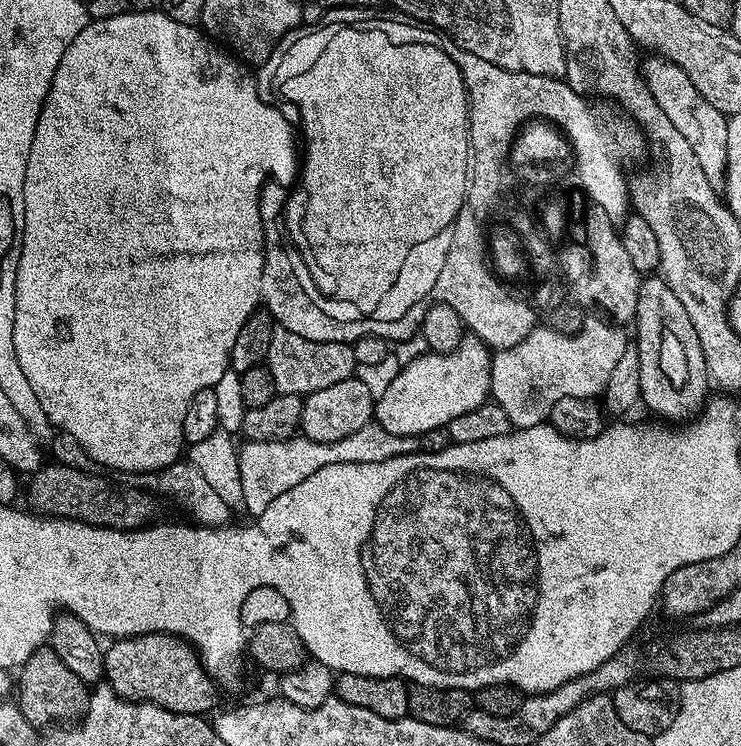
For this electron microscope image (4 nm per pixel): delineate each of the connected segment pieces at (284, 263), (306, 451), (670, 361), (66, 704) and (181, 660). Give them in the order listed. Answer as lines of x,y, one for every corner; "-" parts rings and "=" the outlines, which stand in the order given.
264,188
260,191
260,213
264,227
263,307
268,309
268,313
279,327
294,330
294,334
298,334
298,338
310,338
310,342
349,343
348,332
340,334
340,330
360,330
360,324
366,321
354,315
350,310
340,311
330,298
318,300
318,296
322,294
316,294
318,290
314,290
314,287
308,288
308,282
304,282
304,278
302,278
306,270
302,270
302,266
300,266
304,259
282,243
283,233
280,233
280,228
276,226
276,220
274,220
282,203
283,193
279,188
=
375,422
362,426
358,434
350,434
350,438
342,438
333,444
319,444
303,438
282,441
249,440
239,449
242,494
244,495
243,511
248,511
249,517
252,518
261,516
266,506
270,506
270,502
278,498
278,494
286,494
290,486
298,486
298,482
310,478
314,470
322,470
322,466
334,466
334,462
385,460
400,456
405,451
405,437
390,434
=
648,274
641,279
638,290
638,310
634,321
634,346
638,350
638,370
642,373
640,398
643,407
648,407
656,416
664,420
688,422
700,415
710,393
710,377
706,358
702,358
702,342
690,322
690,314
682,306
682,301
664,280
663,275
=
45,646
38,649
19,669
18,696
19,692
18,706
22,714
36,728
43,729
55,725
52,724
55,720
72,722
83,717
88,708
90,688
82,682
82,678
78,678
78,674
74,674
74,670
70,670
70,666
66,666
66,662
62,662
62,658
58,658
51,647
=
151,632
146,636
116,638
109,644
112,645
107,645
104,654
104,680
123,700
137,700
191,716
204,716
217,707
218,685
187,640
166,632

